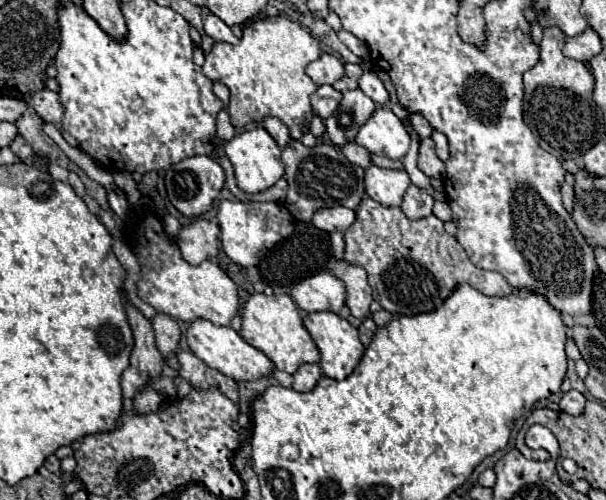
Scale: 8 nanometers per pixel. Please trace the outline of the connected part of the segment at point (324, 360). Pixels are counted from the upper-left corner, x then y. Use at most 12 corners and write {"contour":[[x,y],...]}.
{"contour":[[332,311],[304,313],[330,379],[346,379],[364,345]]}

